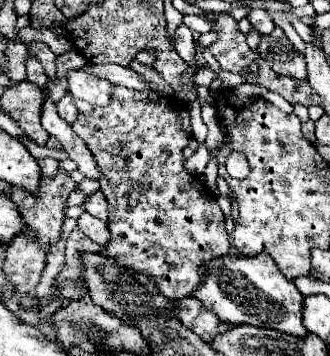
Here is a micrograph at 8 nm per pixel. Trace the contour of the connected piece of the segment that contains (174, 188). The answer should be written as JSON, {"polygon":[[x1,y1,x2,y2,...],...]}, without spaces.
{"polygon":[[112,87,112,103,108,107,94,107,90,113,78,113,78,119,72,123,72,129,74,133,88,145,90,153,94,155,96,163,102,167,102,179,100,179,100,191,104,193,106,201,108,201,108,229,110,229,110,241,106,243,102,255,106,259,114,259,116,265,120,267,126,267,126,269,132,269,136,273,142,273,142,275,148,275,156,281,158,285,158,291,160,295,168,297,168,299,182,299,182,297,188,297,192,295,192,291,202,283,202,275,206,273,204,265,210,263,212,259,216,257,222,257,228,253,230,249,230,239,228,239,228,233,226,233,226,227,224,227,224,213,220,209,220,205,216,203,216,199,208,193,204,181,200,177,194,177,190,175,186,169,184,169,184,155,182,155,182,149,188,145,188,141,192,139,192,129,190,125,190,116,187,107,182,104,182,99,176,99,176,95,170,95,170,97,164,97,164,95,158,95,154,91,136,91,136,89,128,89,128,87]]}

